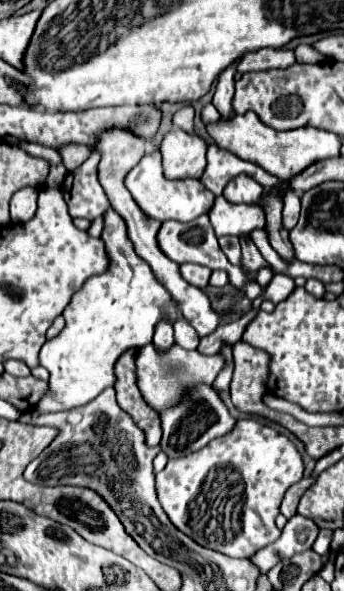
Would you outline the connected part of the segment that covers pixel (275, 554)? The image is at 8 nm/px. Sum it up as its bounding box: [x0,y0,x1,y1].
[251,515,319,573]

